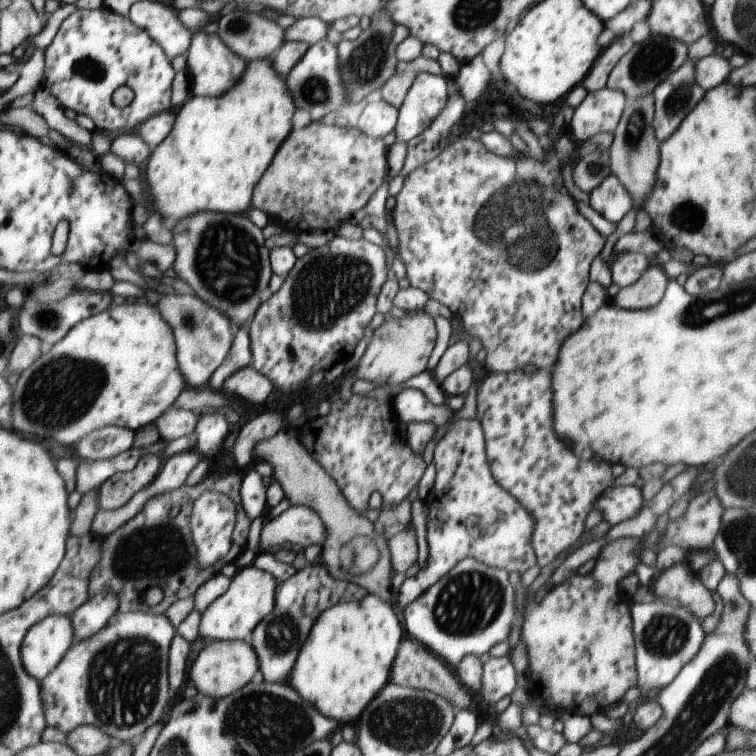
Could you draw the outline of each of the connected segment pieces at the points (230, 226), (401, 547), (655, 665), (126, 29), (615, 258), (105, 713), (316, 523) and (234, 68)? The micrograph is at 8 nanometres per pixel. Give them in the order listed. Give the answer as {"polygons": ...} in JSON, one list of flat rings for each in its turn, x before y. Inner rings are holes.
{"polygons":[[[205,212,175,224,172,233,176,249,173,269,177,278,189,285,201,301,232,319,238,328,249,323,271,276,261,230,245,216]],[[411,526,386,540,390,553,391,569,393,573,404,573,416,562,417,542,414,528]],[[653,601,632,605,633,631,636,638,637,687,641,693,663,689,670,685,701,650,703,630,699,622,687,612,671,604]],[[106,6,94,10,77,10,72,16,69,16,69,18,63,22,63,25,61,26,53,44,46,49,45,60,46,62,43,70,44,73,43,79,41,80,41,87,48,89,60,101,60,104,65,109,71,109,75,111,77,115,82,114,90,117,94,121,96,126,95,128,99,130,105,130,105,132,115,131,117,133,123,133,124,131,136,131,139,126,141,126,141,123,147,121,150,117,155,117,160,113,165,112,165,110,170,110,171,108,173,78,175,78,175,74,177,74,177,72,175,72,175,68,173,68,173,64,171,64,171,59,168,58,164,48,161,47,147,31,142,30,137,24,133,23,129,15,124,16,118,14],[120,86,127,86,134,92,134,98,131,104,123,109,113,106,113,94,115,94,115,90,117,90]],[[640,253,613,254,609,260,612,282,620,288,634,284,648,269,653,260]],[[118,612,101,632,88,640,75,641,60,666,40,684,48,727,69,734,84,725,95,726,105,730,113,741,121,740,121,743,131,743,131,740,141,738,161,720,163,712,172,702,169,666,170,650,176,635,176,627,166,614]],[[289,506,279,516,265,520,257,552,275,552,280,544,323,546,325,530,317,514,305,506]],[[203,32,194,34,186,70,191,78,191,89,196,96,216,98,228,94,236,88,237,82,244,76,244,70,247,68,247,62,231,51,217,32,209,35]]]}

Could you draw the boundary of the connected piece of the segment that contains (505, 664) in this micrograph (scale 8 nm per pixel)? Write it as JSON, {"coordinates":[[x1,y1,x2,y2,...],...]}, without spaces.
{"coordinates":[[507,656,490,657,482,664,481,698,488,705,495,705,504,696,511,695,516,688,516,677]]}

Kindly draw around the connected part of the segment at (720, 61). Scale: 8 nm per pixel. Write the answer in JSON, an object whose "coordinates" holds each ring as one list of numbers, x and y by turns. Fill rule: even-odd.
{"coordinates":[[719,54,702,57,693,64,695,83,704,92,725,82,730,70,728,60,719,56]]}

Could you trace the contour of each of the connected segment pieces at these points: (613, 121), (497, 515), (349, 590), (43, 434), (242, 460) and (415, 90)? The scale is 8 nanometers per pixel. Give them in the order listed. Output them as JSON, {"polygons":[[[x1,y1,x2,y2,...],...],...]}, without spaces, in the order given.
{"polygons":[[[607,86,589,91,573,110,567,131,577,143,585,143,600,133,613,133,627,104,621,92]],[[478,419,455,420,441,440,435,443,432,464,435,482,424,500,429,510,425,536,429,548,427,563,415,576,402,578,401,584,394,586,393,600,399,608,416,601,465,558,508,572,525,572,535,564,535,548,531,542,535,520,491,477,485,462,483,432]],[[307,563,303,569,296,571,290,578,287,578,281,585,278,584,276,590,276,606,271,610,268,617,262,619,255,624,248,640,254,654,259,656,261,676,263,683,265,682,287,682,295,668,296,657,300,654,301,648,304,646,305,640,309,635,315,620,331,606,345,602,360,602,367,596,368,592,359,588,355,584,346,582,345,580,333,579,328,574,324,566,319,564]],[[130,299,119,306,113,304,102,314,82,321,57,345,46,348,45,354,20,374,12,397,12,423,5,428,15,428,25,436,37,436,41,441,49,438,65,446,77,446,83,438,107,426,140,432,157,424,179,394,189,388,176,355,175,334,155,304]],[[263,412,251,422,247,422,237,430,237,439,234,443,232,458,235,470,245,471,253,462,252,451,264,439,272,438,281,430,283,414,278,412]],[[425,72,416,74,398,109,395,141,408,143,423,132,444,108,447,96,447,84,443,76]]]}

